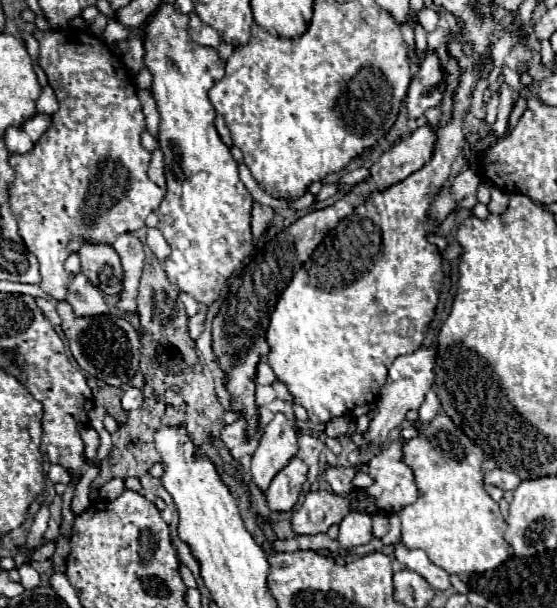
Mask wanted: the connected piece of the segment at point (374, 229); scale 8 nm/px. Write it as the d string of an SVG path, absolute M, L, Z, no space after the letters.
M460 40L448 44L452 56L458 58L462 76L460 86L454 96L452 122L438 130L438 142L432 160L418 172L410 174L402 182L372 192L364 204L356 206L352 216L346 216L314 250L312 258L302 264L294 274L290 286L280 296L266 332L270 352L266 362L272 366L274 374L282 384L286 384L296 404L308 410L308 418L314 424L326 424L332 418L350 414L356 406L372 404L382 384L386 382L388 368L400 354L410 354L422 346L424 330L434 318L438 296L442 292L442 256L440 250L428 242L428 234L438 232L438 222L428 214L430 204L438 196L442 184L450 176L450 166L460 154L464 140L464 116L470 106L472 84L478 76L472 58L464 52Z

